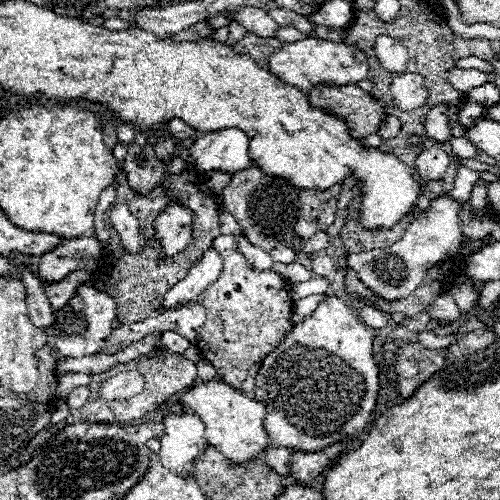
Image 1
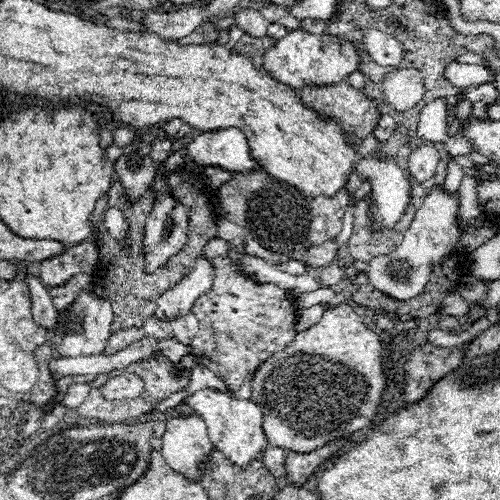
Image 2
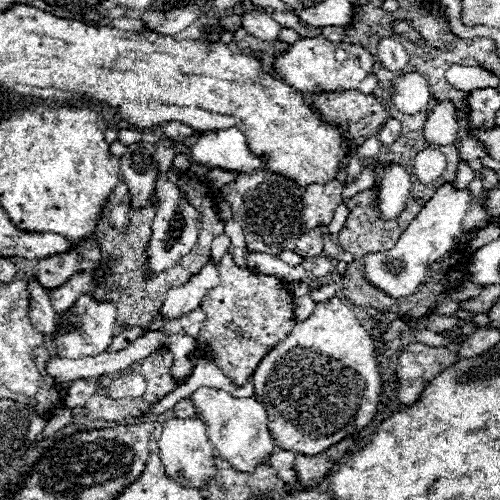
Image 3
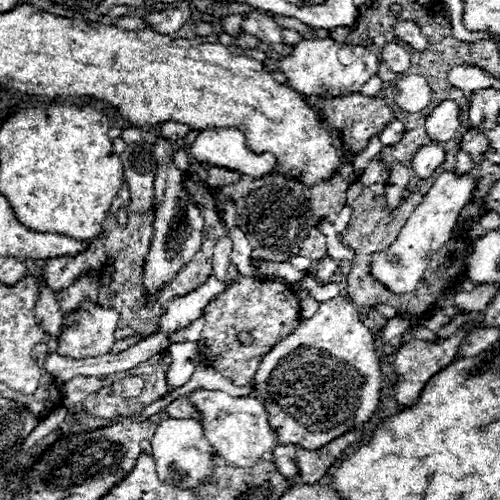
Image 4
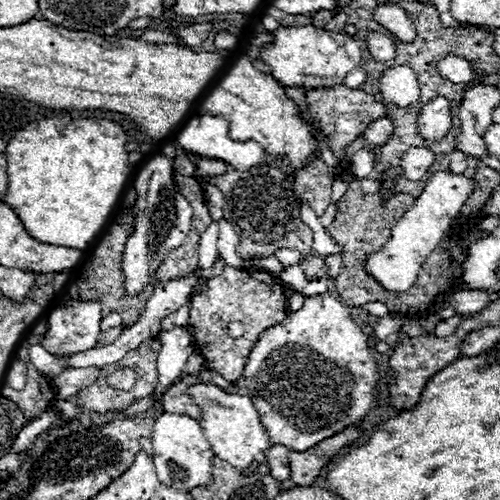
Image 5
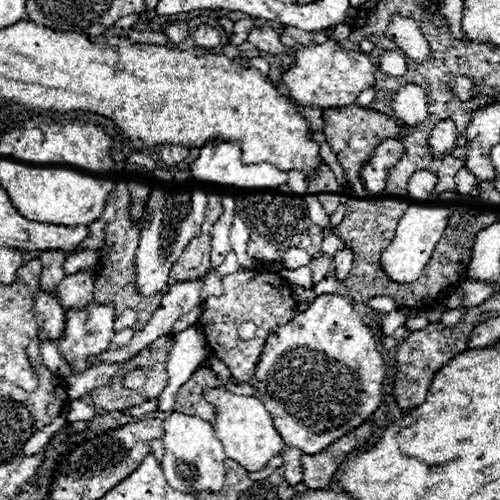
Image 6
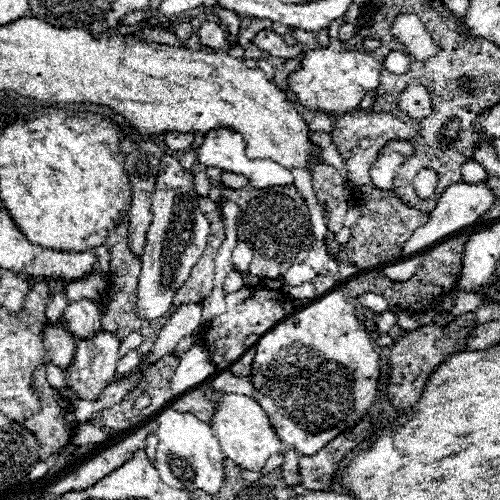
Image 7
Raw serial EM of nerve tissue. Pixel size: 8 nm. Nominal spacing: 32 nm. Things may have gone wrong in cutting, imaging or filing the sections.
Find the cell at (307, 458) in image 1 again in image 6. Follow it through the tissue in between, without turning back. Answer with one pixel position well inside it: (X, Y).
(318, 470)

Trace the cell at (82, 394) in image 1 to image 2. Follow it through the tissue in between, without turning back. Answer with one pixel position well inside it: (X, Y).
(78, 392)

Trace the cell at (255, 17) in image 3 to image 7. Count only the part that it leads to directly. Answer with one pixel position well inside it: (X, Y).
(267, 40)

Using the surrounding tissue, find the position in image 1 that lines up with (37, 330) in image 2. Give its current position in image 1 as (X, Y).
(35, 332)

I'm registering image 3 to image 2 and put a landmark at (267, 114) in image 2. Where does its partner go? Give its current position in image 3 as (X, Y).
(271, 114)

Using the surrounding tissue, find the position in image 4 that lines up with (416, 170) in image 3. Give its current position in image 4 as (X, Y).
(417, 164)

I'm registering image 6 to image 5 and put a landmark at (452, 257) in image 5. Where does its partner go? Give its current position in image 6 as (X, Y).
(459, 243)

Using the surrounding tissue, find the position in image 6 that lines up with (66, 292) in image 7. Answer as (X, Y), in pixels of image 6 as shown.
(61, 267)

